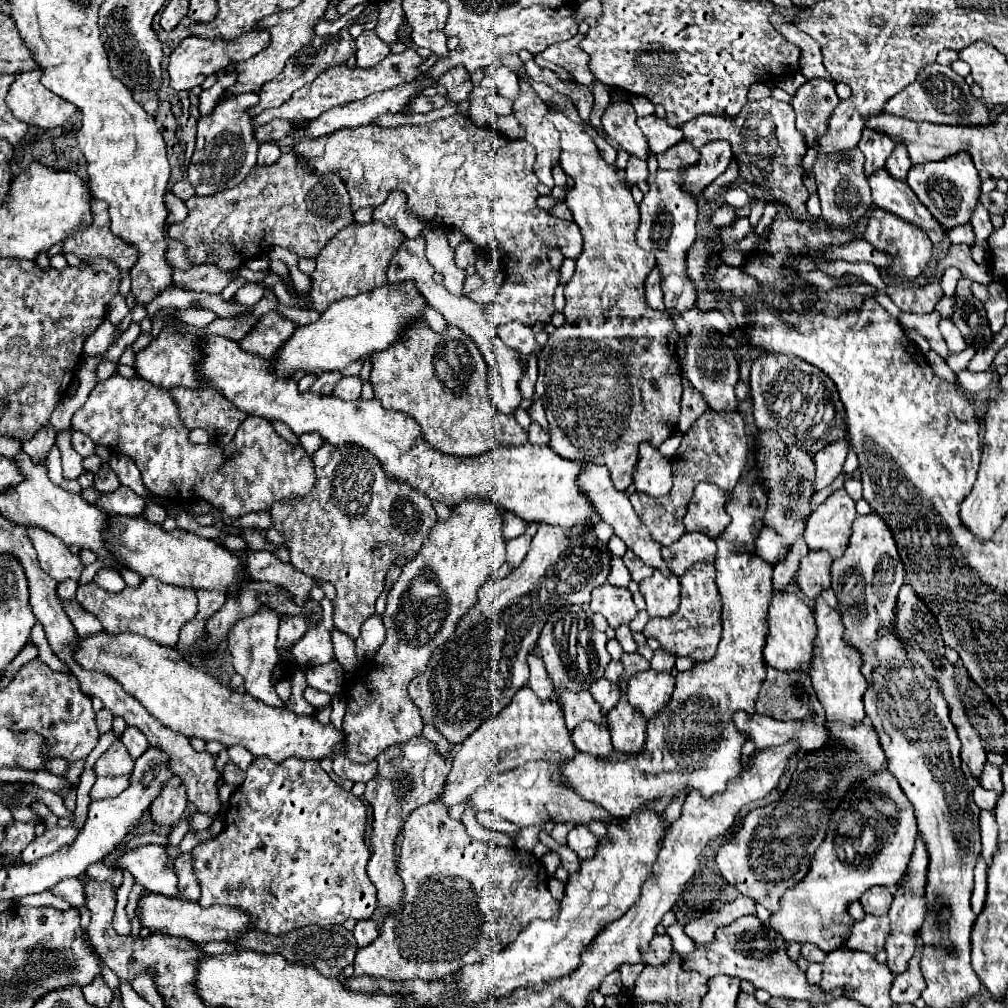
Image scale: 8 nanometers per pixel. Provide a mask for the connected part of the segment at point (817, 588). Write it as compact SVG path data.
M808 552L798 568L796 574L796 584L800 590L810 598L816 600L818 594L832 584L832 558L826 552Z

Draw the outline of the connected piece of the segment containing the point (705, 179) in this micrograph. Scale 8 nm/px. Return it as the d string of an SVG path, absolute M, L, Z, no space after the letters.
M716 140L700 148L700 162L694 168L684 168L682 170L682 180L686 182L686 190L690 194L700 196L700 192L712 184L730 164L732 160L732 146L726 140Z

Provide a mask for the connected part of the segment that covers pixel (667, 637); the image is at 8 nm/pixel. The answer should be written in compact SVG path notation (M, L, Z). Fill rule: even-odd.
M706 562L694 564L680 578L680 588L682 588L682 602L678 612L668 618L652 618L644 628L644 636L656 638L662 644L662 648L674 656L688 656L694 658L696 662L704 662L706 656L714 656L722 632L722 602L716 586L714 566Z

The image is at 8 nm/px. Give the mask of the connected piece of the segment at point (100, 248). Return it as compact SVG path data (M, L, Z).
M92 198L92 224L76 230L64 240L64 252L76 254L80 260L104 256L110 258L122 274L126 274L136 262L136 248L110 232L110 216L106 202Z

